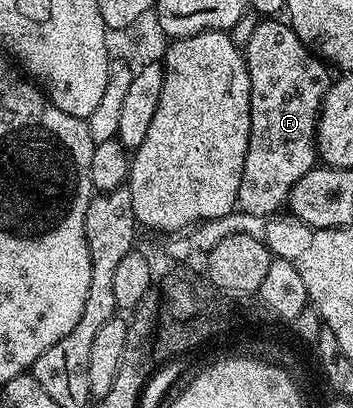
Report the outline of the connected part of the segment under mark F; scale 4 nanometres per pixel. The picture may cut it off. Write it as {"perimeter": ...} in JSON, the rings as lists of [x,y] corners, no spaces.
{"perimeter":[[[263,18],[256,23],[253,34],[245,41],[245,59],[251,87],[251,121],[237,208],[240,213],[266,218],[276,215],[282,209],[279,207],[288,203],[295,183],[316,167],[319,113],[323,111],[323,95],[331,88],[333,76],[327,73],[328,65],[303,44],[290,24],[279,18]]]}

